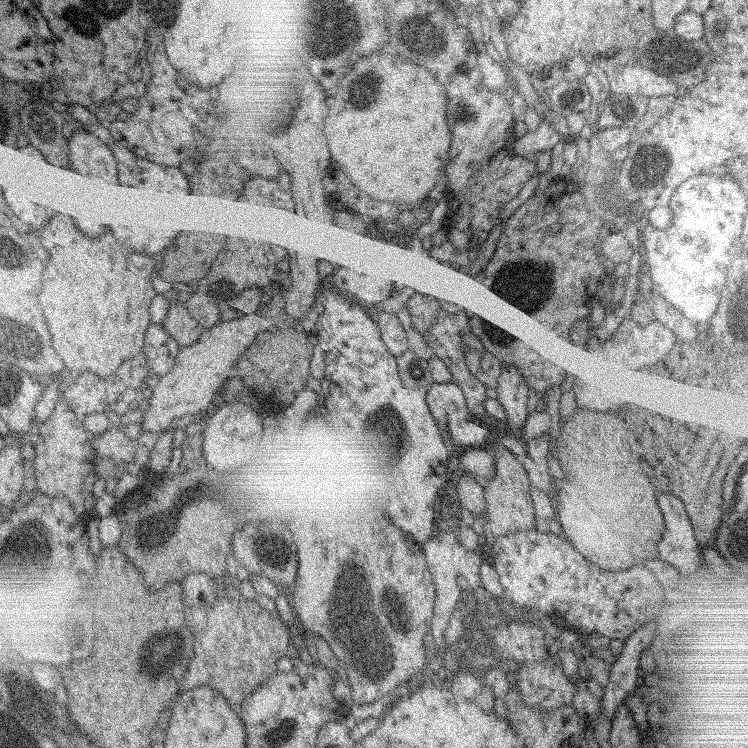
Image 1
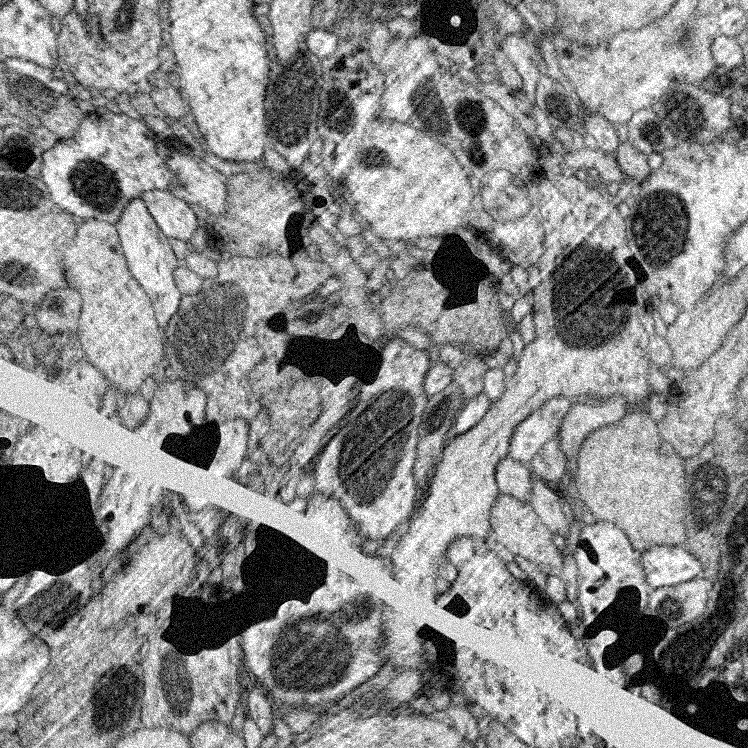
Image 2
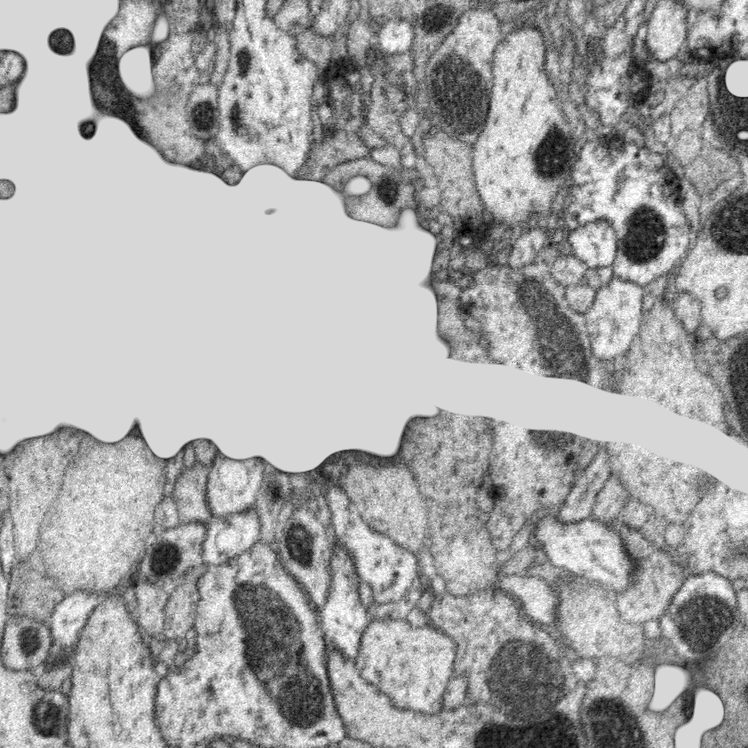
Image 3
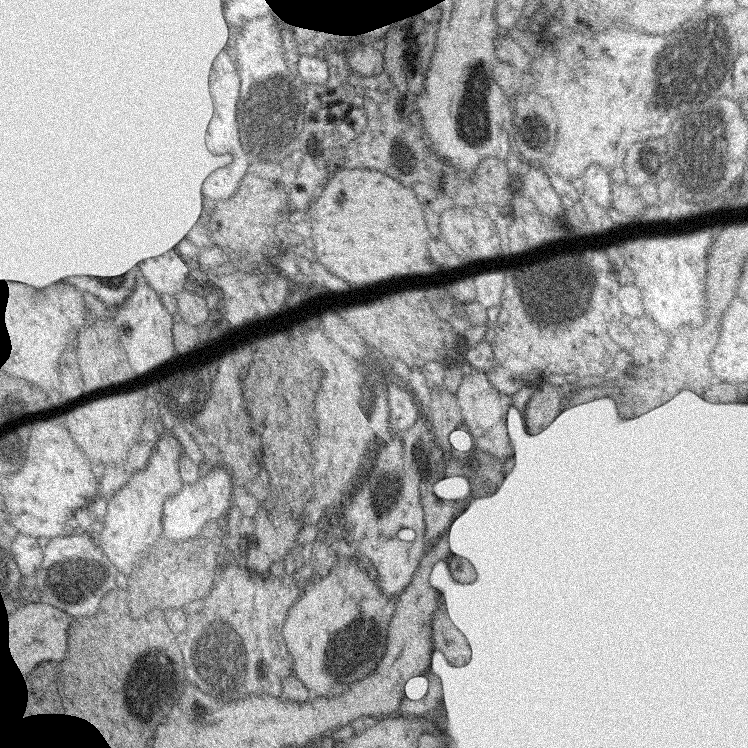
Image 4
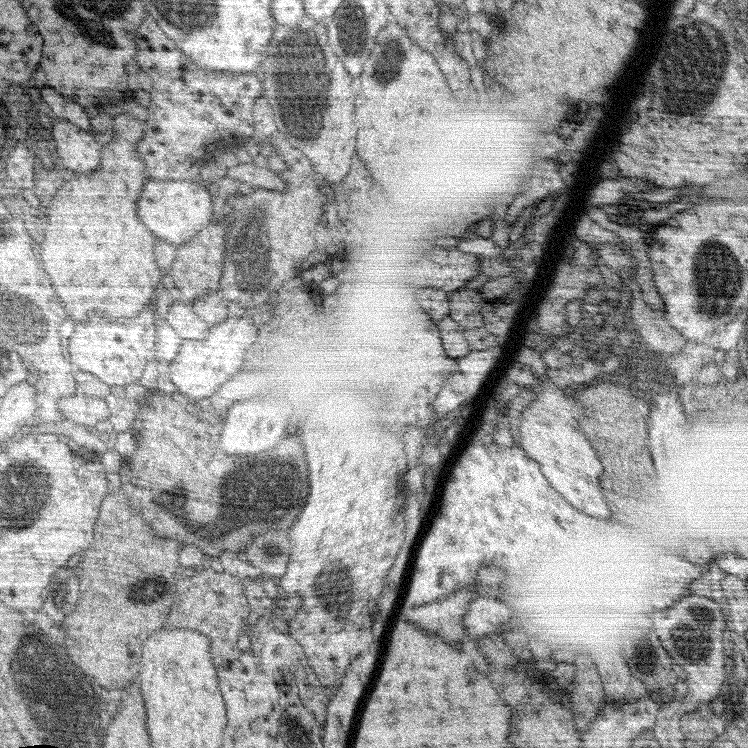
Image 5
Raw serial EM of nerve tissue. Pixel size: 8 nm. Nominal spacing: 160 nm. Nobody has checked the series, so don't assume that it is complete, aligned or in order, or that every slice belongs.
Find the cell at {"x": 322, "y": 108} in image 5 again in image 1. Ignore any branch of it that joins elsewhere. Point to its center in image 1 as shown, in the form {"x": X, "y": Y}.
{"x": 287, "y": 105}

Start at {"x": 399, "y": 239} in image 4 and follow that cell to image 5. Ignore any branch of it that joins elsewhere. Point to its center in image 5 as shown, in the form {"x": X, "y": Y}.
{"x": 409, "y": 134}

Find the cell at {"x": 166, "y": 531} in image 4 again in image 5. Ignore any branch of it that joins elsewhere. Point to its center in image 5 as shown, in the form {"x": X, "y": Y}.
{"x": 254, "y": 427}

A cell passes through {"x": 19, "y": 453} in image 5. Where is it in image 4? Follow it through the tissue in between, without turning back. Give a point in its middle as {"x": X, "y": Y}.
{"x": 35, "y": 634}

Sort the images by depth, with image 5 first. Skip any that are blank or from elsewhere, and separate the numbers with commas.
5, 1, 2, 4, 3

